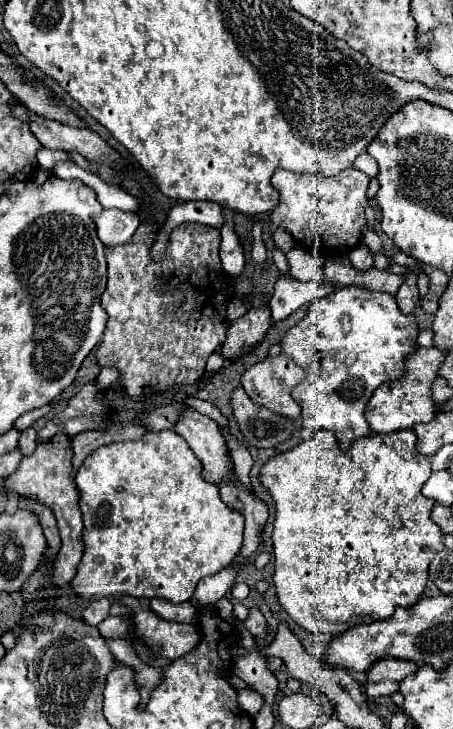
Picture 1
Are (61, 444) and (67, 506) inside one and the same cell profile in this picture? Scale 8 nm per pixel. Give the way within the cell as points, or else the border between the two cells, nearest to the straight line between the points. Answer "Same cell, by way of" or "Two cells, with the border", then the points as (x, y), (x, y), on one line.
Same cell, by way of (63, 476)

